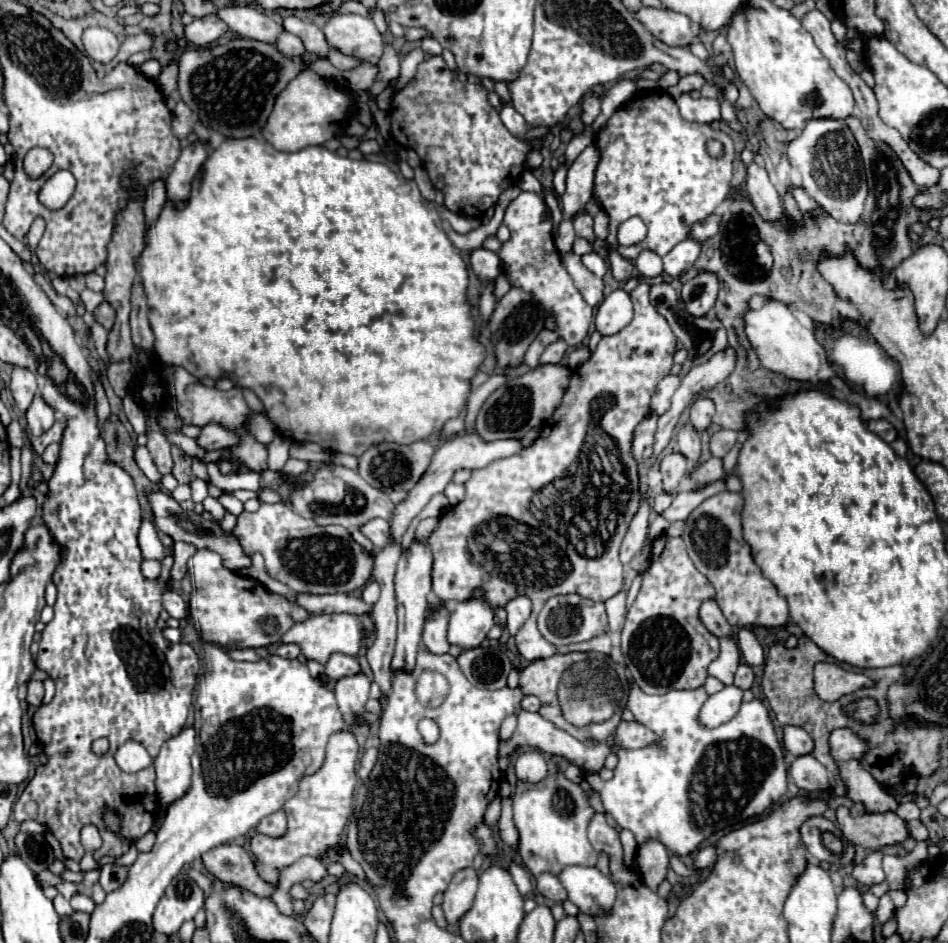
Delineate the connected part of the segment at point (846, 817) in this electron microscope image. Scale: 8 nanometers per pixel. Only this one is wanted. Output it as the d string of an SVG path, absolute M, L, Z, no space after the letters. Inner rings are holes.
M838 807L836 817L844 837L864 849L878 851L888 845L900 845L910 837L906 821L892 811L852 817L848 807Z

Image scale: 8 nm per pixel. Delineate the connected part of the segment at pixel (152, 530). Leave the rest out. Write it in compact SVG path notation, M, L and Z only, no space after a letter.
M150 517L142 519L142 527L138 533L138 545L142 549L144 559L162 559L162 541L158 537L156 525L152 523Z

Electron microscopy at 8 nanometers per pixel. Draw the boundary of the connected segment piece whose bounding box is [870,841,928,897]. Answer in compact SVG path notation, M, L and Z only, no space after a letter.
M918 841L916 847L904 855L904 857L894 857L894 855L886 855L884 857L884 873L886 873L886 879L878 885L872 885L870 891L878 897L882 897L884 893L888 893L890 889L896 889L896 891L906 891L908 887L908 877L910 877L910 871L920 867L922 861L926 861L926 843L924 841Z

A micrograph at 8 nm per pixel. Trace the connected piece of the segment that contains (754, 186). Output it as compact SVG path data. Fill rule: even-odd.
M754 161L748 165L748 171L746 171L746 191L748 191L748 197L752 199L754 207L758 209L758 213L764 219L774 221L774 219L786 217L780 195L776 193L774 185L770 183L768 173L764 171L764 167L756 165Z

